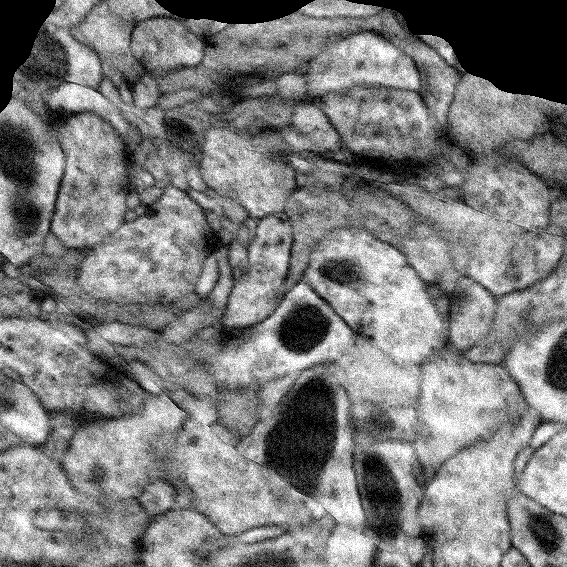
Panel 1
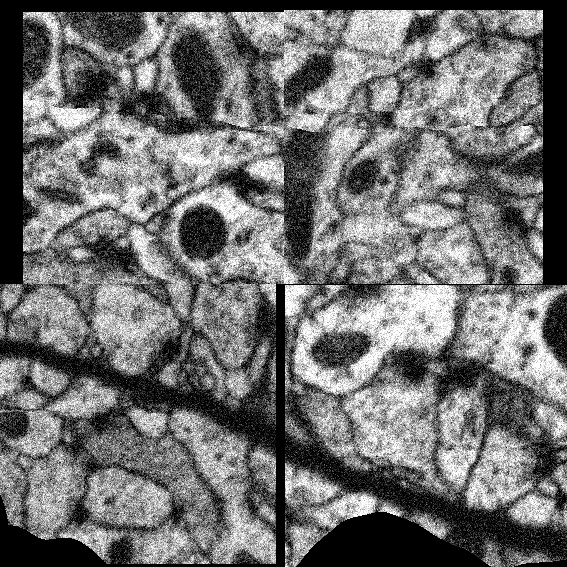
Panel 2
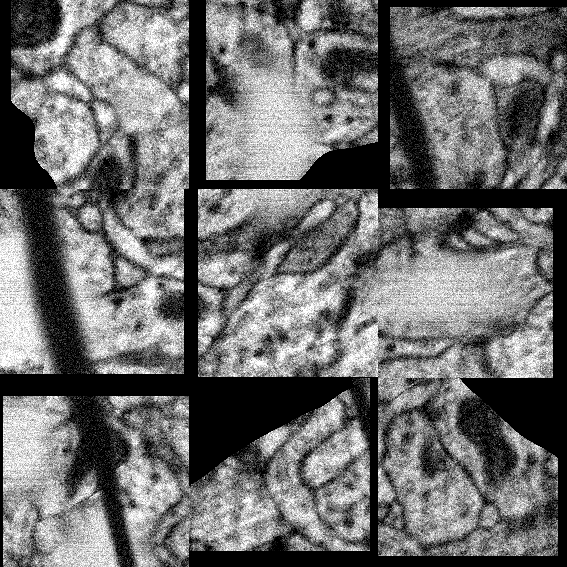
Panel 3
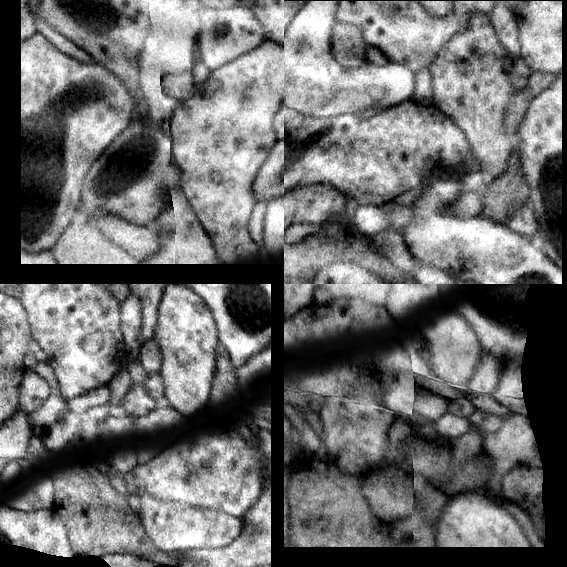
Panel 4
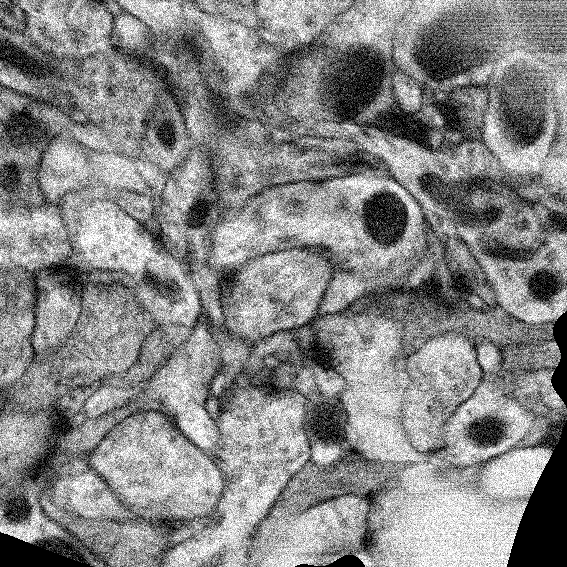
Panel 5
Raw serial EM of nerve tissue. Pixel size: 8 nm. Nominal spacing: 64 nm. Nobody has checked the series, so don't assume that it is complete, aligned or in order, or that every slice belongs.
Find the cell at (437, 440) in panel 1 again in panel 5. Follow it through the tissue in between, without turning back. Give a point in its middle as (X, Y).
(65, 164)

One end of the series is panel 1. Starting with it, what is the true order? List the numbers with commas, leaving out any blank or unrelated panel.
1, 4, 3, 2, 5

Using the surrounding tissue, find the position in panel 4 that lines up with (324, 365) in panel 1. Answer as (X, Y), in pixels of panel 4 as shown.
(27, 247)

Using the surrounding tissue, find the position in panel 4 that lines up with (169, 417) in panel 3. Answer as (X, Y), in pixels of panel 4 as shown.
(499, 161)

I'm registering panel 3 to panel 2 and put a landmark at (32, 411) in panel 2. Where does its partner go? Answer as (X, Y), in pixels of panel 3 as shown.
(403, 390)

